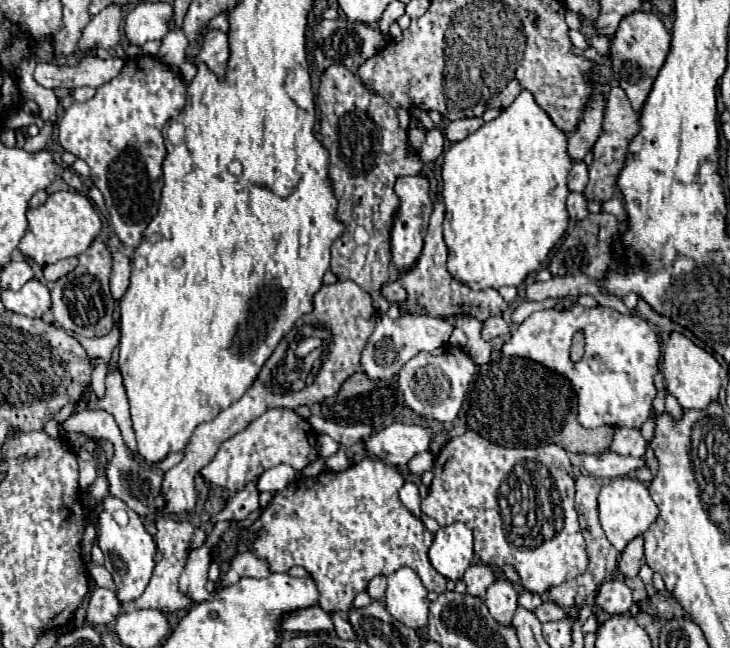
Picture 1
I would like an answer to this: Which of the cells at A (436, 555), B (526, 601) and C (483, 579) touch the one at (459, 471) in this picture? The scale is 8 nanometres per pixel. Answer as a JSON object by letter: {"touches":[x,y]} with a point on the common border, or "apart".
{"A":{"touches":[471,532]},"B":{"touches":[532,592]},"C":{"touches":[486,563]}}

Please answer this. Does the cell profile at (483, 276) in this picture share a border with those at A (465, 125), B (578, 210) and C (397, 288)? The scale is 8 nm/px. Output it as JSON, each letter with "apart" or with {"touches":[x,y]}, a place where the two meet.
{"A":{"touches":[469,133]},"B":{"touches":[565,206]},"C":"apart"}

